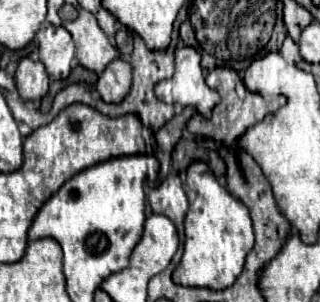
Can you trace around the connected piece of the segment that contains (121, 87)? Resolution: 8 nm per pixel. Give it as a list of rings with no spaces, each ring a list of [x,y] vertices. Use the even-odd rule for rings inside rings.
[[[114,59],[100,75],[98,83],[96,83],[96,91],[100,93],[100,97],[106,103],[120,103],[128,91],[130,91],[130,83],[132,83],[132,67],[128,61],[124,59]]]

